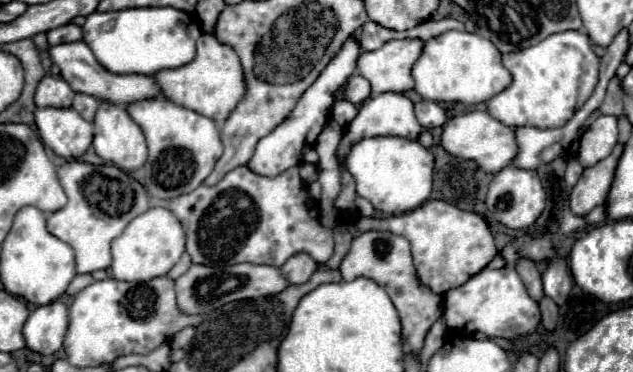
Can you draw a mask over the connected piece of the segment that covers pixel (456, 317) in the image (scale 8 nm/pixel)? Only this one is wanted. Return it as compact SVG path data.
M505 265L501 269L485 267L481 273L473 275L465 285L445 293L445 317L449 329L463 335L481 331L485 335L503 339L513 339L517 335L529 335L533 341L539 339L539 305L527 295L523 281L511 265Z

